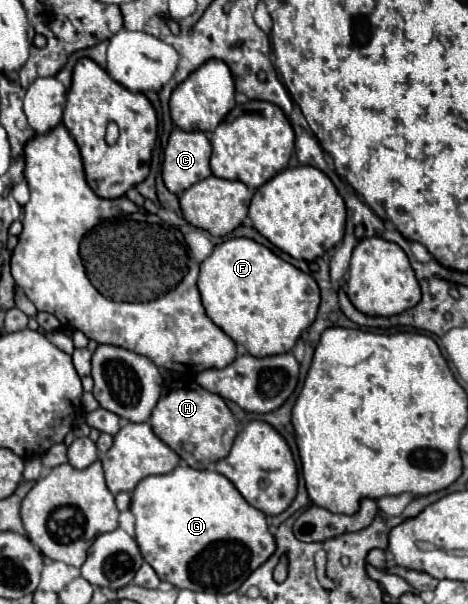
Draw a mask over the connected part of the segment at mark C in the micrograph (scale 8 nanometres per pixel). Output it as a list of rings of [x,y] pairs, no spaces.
[[[175,128],[163,156],[163,182],[169,192],[183,194],[187,188],[211,176],[211,144],[203,132]]]

